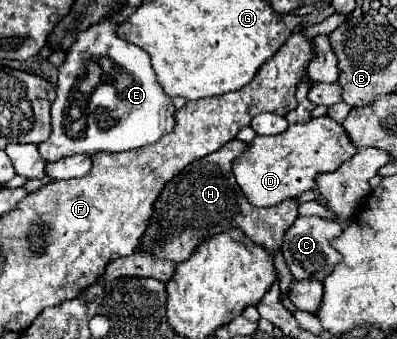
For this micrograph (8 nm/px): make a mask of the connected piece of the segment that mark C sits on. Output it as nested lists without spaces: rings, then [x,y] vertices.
[[[297,217],[295,223],[287,229],[287,233],[283,237],[283,247],[281,247],[283,259],[285,259],[293,279],[297,279],[297,281],[317,279],[317,281],[321,281],[323,277],[327,277],[331,273],[331,267],[335,267],[335,263],[339,263],[339,253],[333,251],[329,241],[339,237],[341,231],[343,231],[343,227],[331,219]]]

